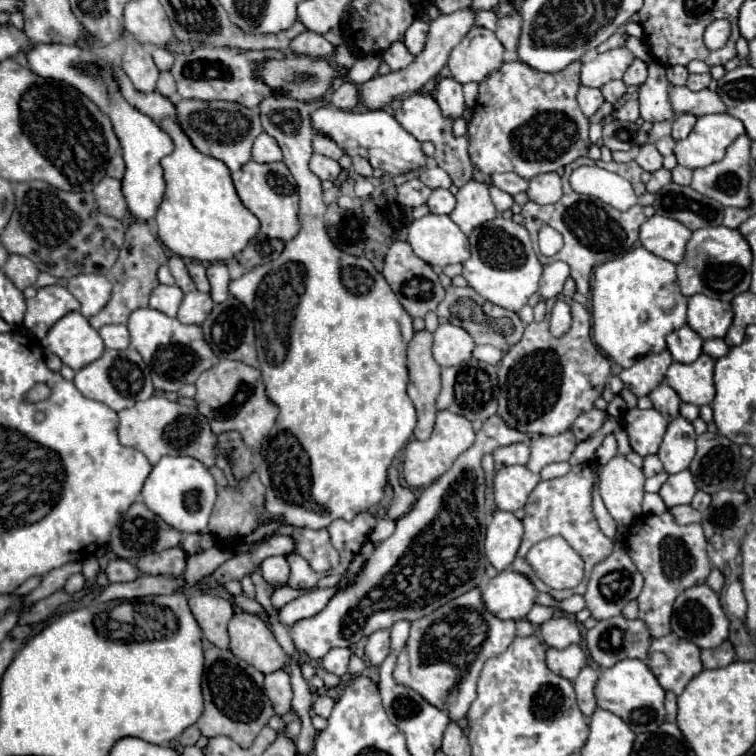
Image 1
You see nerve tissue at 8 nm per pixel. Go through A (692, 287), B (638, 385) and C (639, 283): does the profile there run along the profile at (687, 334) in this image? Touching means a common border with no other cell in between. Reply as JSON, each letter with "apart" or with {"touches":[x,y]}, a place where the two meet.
{"A":"apart","B":{"touches":[670,354]},"C":{"touches":[672,331]}}

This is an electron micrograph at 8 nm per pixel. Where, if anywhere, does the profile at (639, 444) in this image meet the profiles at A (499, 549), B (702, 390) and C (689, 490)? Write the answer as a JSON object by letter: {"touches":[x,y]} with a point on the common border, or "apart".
{"A":"apart","B":"apart","C":"apart"}

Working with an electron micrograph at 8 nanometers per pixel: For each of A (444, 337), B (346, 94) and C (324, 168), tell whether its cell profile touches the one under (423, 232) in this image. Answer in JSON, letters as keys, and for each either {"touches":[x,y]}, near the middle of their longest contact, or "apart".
{"A":"apart","B":"apart","C":"apart"}

